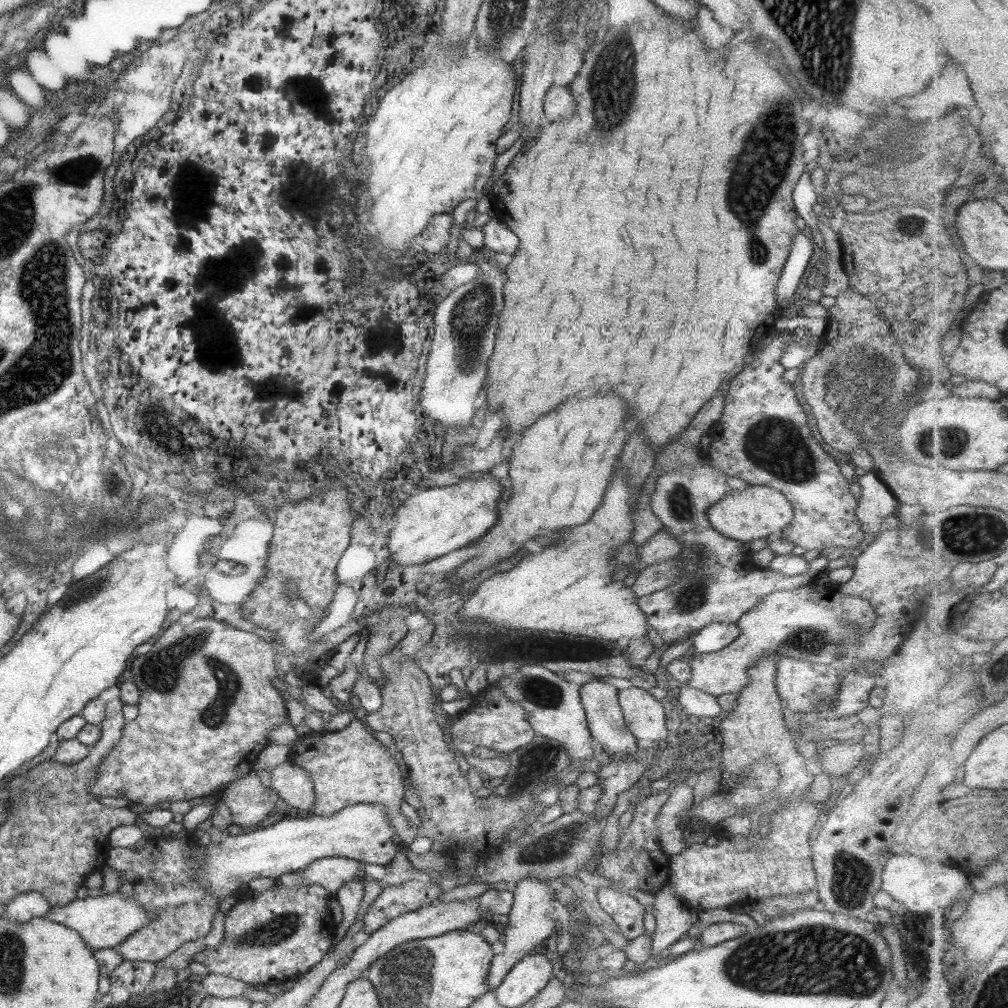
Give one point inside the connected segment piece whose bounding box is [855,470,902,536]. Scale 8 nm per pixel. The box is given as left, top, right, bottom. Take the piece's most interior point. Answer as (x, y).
(876, 502)

